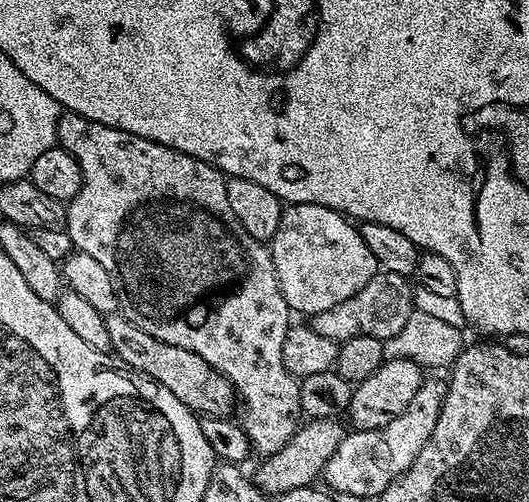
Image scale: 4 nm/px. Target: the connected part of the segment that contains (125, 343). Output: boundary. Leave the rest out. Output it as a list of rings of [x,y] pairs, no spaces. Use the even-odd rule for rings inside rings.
[[[122,312],[106,314],[107,334],[111,344],[110,352],[126,368],[136,369],[139,373],[149,375],[157,383],[169,387],[185,407],[203,417],[230,418],[231,408],[236,408],[237,394],[227,377],[215,370],[215,366],[205,363],[201,355],[193,351],[185,351],[185,347],[173,347],[173,343],[161,343],[161,339],[153,339],[149,331],[141,331],[133,322],[128,321]]]

